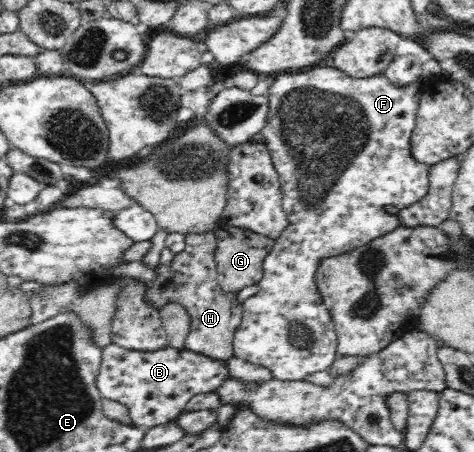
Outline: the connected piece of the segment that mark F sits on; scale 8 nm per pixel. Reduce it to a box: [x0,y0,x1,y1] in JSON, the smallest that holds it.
[234,64,430,381]

